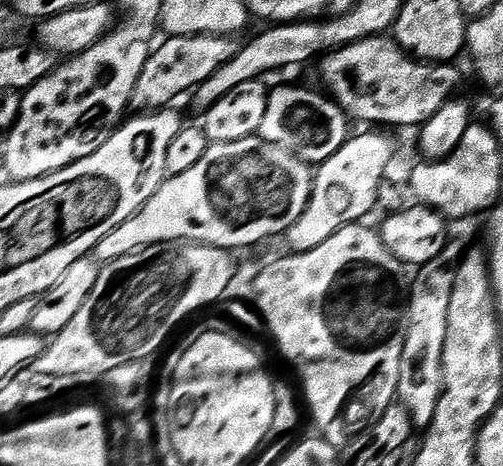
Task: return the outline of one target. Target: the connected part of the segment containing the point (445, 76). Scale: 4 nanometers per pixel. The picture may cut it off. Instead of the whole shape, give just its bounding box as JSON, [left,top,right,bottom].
[319,36,461,128]

